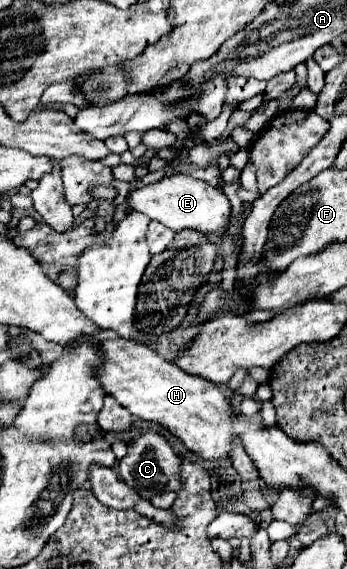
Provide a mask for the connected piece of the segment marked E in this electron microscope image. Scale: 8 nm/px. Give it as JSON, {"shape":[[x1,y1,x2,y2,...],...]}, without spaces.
{"shape":[[179,171,163,177,157,183,131,189,127,195,127,207,129,207,129,211,139,211,139,213,147,215,149,219,155,219,155,221,167,225,173,231,199,229,205,235,211,235,211,233,219,231,221,227,225,227,231,217,231,203,221,189,211,187,209,183,183,175]]}

